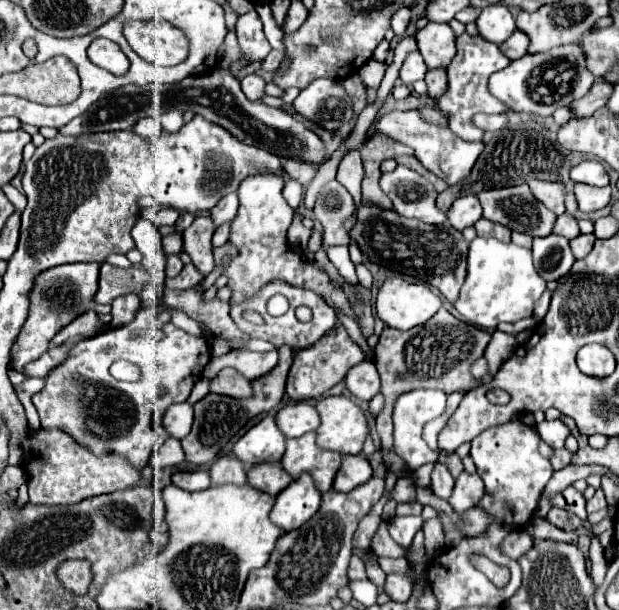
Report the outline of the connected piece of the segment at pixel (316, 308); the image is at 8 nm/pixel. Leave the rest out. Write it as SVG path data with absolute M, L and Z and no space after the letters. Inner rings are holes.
M272 280L272 282L268 282L266 286L260 288L258 294L254 294L254 298L250 298L250 300L246 300L246 302L240 302L240 304L230 302L230 308L232 308L232 314L238 314L238 326L242 326L242 330L246 330L252 338L262 338L262 340L272 342L276 348L282 346L282 344L288 344L288 346L292 346L292 348L310 348L312 344L316 344L316 342L322 338L322 334L324 334L326 330L330 330L330 326L336 324L336 314L334 314L334 310L332 310L318 294L314 294L312 290L304 290L304 288L298 288L298 286L290 286L290 284L284 282L284 280ZM278 292L288 298L290 310L288 310L284 316L274 318L274 316L270 316L270 314L266 312L266 302L268 302L268 298L272 298L272 296L278 294ZM298 306L308 306L308 308L312 310L314 316L312 316L310 322L302 324L302 322L296 320L294 308L298 308ZM244 310L256 310L256 312L260 312L260 316L264 318L264 322L262 322L262 324L248 324L248 322L244 322L244 320L240 318L240 314L242 314Z

